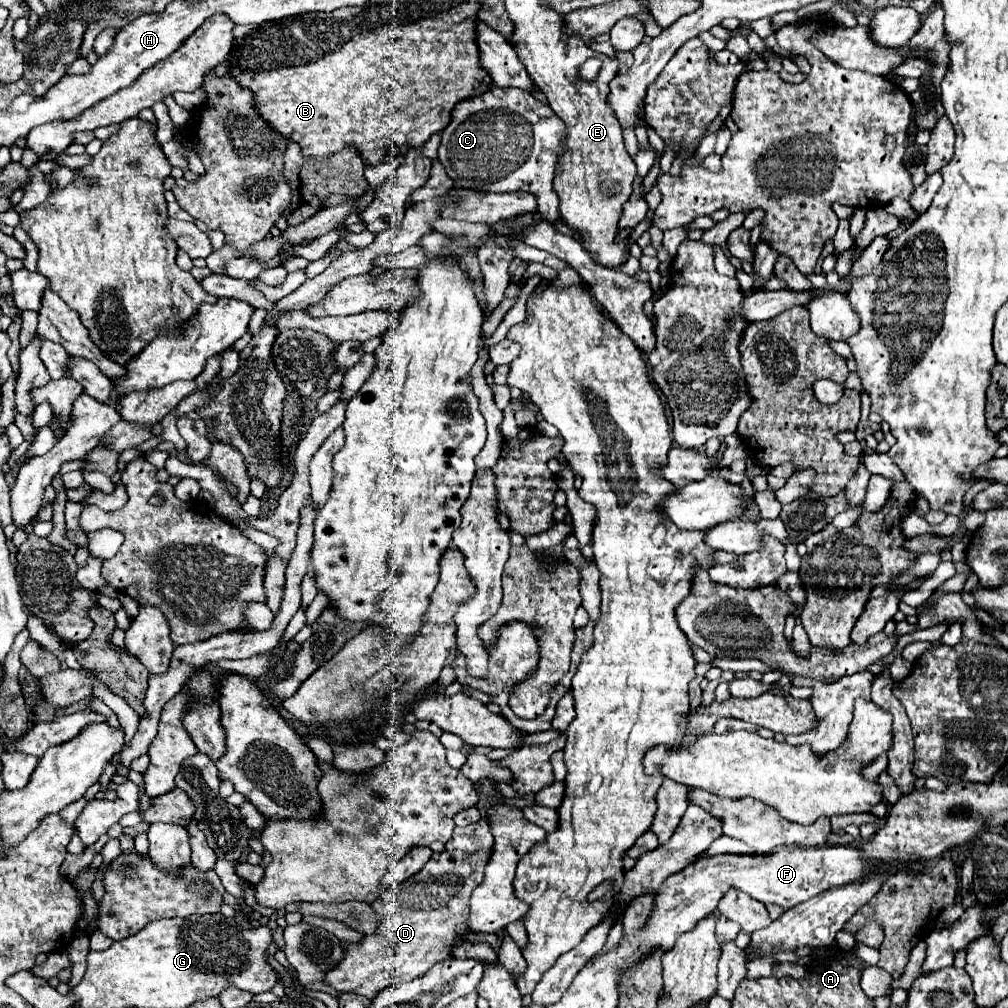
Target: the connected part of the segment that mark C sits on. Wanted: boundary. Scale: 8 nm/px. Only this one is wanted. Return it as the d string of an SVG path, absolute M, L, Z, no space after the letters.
M492 87L484 95L460 101L452 111L452 121L444 129L442 145L438 151L438 159L444 165L446 173L454 181L456 187L484 191L484 193L514 193L514 191L528 191L536 195L538 211L544 215L544 221L554 223L560 217L560 199L556 191L552 191L554 177L560 175L560 159L564 155L564 123L544 107L538 99L532 97L530 91L512 89L512 87Z

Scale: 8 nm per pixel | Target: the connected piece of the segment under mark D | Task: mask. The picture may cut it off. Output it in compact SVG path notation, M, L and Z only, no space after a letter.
M482 817L476 825L464 827L462 833L456 831L454 837L446 843L446 851L434 853L420 873L416 873L402 885L392 887L386 893L382 893L378 897L378 901L372 903L372 909L380 915L380 929L378 929L380 933L366 935L358 943L342 941L344 959L340 959L340 963L336 967L332 967L332 971L328 971L328 975L324 975L324 983L334 987L338 993L356 993L356 995L364 995L364 997L372 999L380 989L384 989L388 985L418 979L432 965L448 959L450 945L456 941L462 941L458 935L468 931L466 919L470 913L470 905L468 905L470 893L484 879L484 867L488 863L488 857L490 857L490 851L494 845L492 841L494 839L490 833L488 817Z

